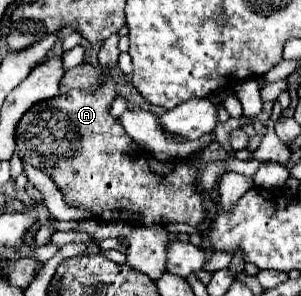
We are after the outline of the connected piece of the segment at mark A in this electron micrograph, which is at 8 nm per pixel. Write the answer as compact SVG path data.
M109 80L93 94L73 90L67 96L57 96L33 106L23 116L23 122L19 122L19 158L51 174L51 180L63 192L67 204L87 208L93 218L101 218L103 222L125 220L147 226L167 226L177 222L189 226L201 224L205 218L203 198L217 202L219 192L201 192L197 180L205 164L227 160L225 148L219 142L209 144L201 154L201 160L181 160L181 172L177 164L163 164L149 156L133 158L123 154L131 146L131 138L109 114L115 90L115 82Z

